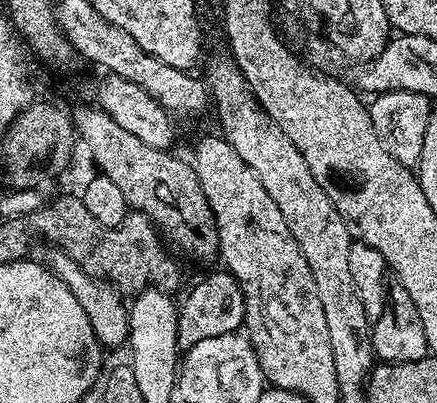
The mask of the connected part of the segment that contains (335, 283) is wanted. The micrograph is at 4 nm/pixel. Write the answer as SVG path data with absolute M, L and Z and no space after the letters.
M231 57L215 59L208 65L205 86L213 105L215 103L220 117L224 119L222 134L227 143L233 145L237 157L241 157L241 161L257 173L269 196L281 209L289 230L309 263L327 315L336 371L343 371L343 375L347 375L347 371L370 372L373 348L369 338L369 320L349 273L349 249L353 242L349 224L333 205L329 193L321 189L313 173L309 173L309 165L305 165L305 157L297 145L293 145L278 122L263 111L255 92Z

